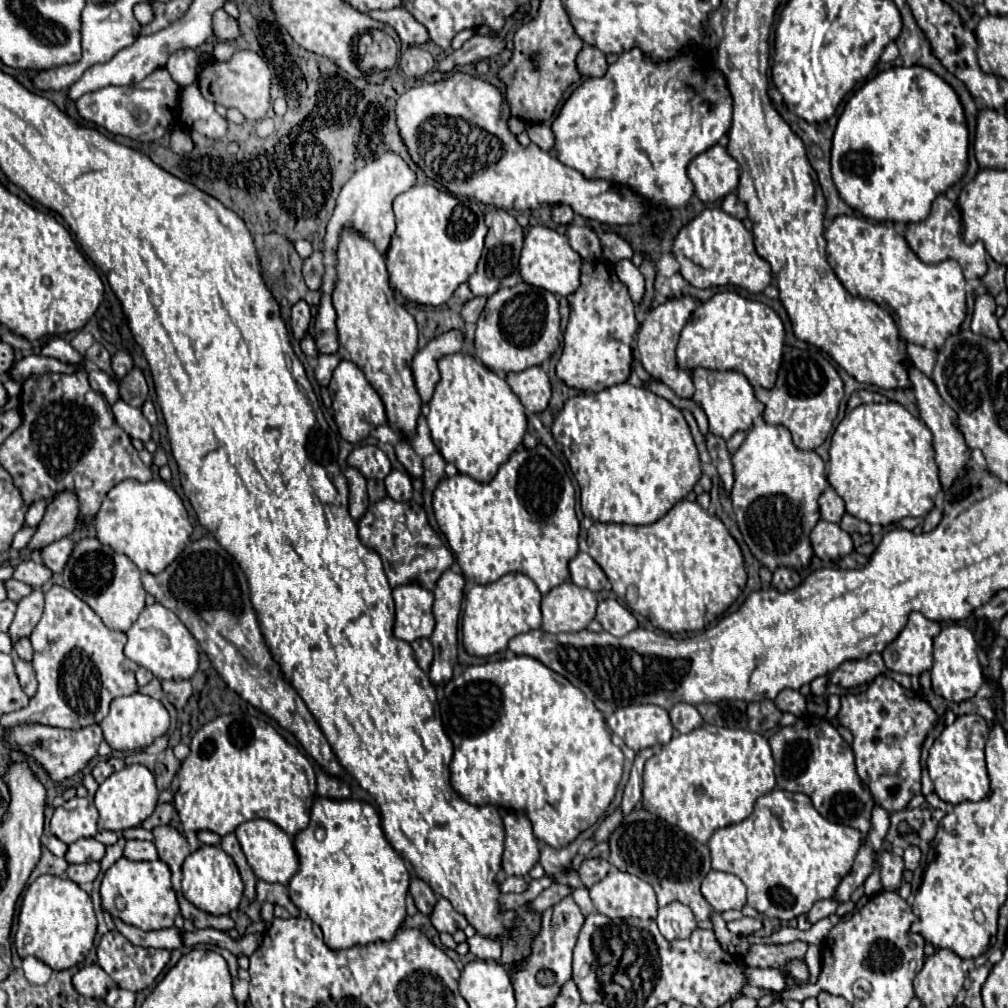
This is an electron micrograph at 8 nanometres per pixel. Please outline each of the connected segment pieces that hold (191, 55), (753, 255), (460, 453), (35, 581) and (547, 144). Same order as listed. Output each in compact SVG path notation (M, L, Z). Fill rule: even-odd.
M184 49L184 51L172 53L166 63L166 69L178 85L182 87L192 85L196 81L196 51Z
M704 209L688 225L680 229L674 239L672 255L680 263L682 277L694 287L722 287L734 285L748 293L762 293L772 283L770 263L754 249L752 233L740 219L730 217L722 209Z
M462 353L444 355L438 367L442 379L430 399L430 413L426 417L432 441L442 457L456 465L458 473L478 483L488 483L494 479L498 467L522 445L526 433L524 407L520 407L520 399L516 399L506 379L484 367L476 357Z
M22 561L20 565L14 567L14 577L18 581L28 583L30 587L42 587L52 577L52 571L46 565L34 561Z
M528 123L526 131L530 135L530 141L534 141L540 149L552 151L552 147L554 147L554 135L550 131L550 125L546 125L546 123Z

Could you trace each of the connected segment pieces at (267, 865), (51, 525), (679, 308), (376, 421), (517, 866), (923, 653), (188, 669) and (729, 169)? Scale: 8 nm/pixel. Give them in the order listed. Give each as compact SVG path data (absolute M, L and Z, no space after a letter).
M252 819L252 821L246 821L242 823L238 829L236 829L236 837L244 849L244 855L254 871L254 875L266 883L282 883L286 885L292 875L298 871L300 863L298 863L298 855L296 855L296 849L294 849L294 843L292 839L274 823L266 821L266 819Z
M62 491L54 497L44 513L44 521L38 523L28 547L30 549L44 549L46 545L72 535L78 527L78 501L76 495L70 491Z
M690 295L670 297L666 303L662 303L662 305L648 311L648 317L640 325L638 339L636 339L636 347L640 351L640 361L642 361L644 369L654 379L666 383L678 397L692 397L692 393L694 393L694 385L692 385L692 379L690 379L688 371L684 371L676 365L678 337L680 337L680 331L686 325L686 321L690 319L694 309L696 309L696 299L690 297Z
M342 361L328 385L330 395L332 395L332 409L334 409L334 421L338 425L340 435L350 441L358 443L370 435L372 429L386 425L386 411L380 395L372 389L372 385L366 381L364 373L352 363L352 361Z
M510 811L504 815L506 843L502 855L502 869L506 875L526 877L528 871L538 863L538 839L532 833L532 823L524 813Z
M910 613L906 627L882 651L884 663L890 671L920 675L932 667L932 639L940 633L936 621L926 619L922 613Z
M154 603L146 607L138 621L126 631L128 643L126 643L126 657L138 663L140 667L146 667L156 679L172 679L182 681L190 679L198 669L198 643L192 637L192 633L180 623L176 613L168 611L160 603Z
M720 145L700 153L688 165L688 177L694 183L696 195L704 203L714 203L724 195L736 191L740 179L740 165Z

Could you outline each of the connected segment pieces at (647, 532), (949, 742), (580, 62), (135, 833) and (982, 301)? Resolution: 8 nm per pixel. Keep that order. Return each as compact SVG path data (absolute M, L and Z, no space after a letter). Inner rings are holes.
M686 499L678 501L662 519L650 525L618 525L618 523L594 523L592 533L588 529L588 553L602 567L608 581L612 583L612 591L628 601L630 587L636 589L636 599L628 601L632 611L638 611L660 631L670 635L684 635L692 631L702 631L712 621L716 621L742 593L746 587L746 571L744 557L728 533L724 523L716 515L708 515L698 503L690 503Z
M980 715L956 717L952 725L946 725L940 737L934 741L926 767L934 783L936 795L946 803L980 801L988 795L988 771L984 761L984 745L988 739L988 725Z
M584 45L576 57L576 67L584 77L600 77L608 69L606 55L592 45Z
M132 827L132 829L124 829L122 831L122 837L124 839L152 839L152 833L146 831L144 827Z
M984 293L975 300L970 329L976 334L982 334L988 339L998 341L1002 337L1000 327L998 327L998 319L994 315L996 311L996 303L994 297Z

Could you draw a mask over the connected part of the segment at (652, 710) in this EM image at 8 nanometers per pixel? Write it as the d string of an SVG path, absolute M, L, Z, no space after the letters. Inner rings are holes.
M658 705L622 707L614 711L606 725L612 733L620 735L632 751L664 745L674 733L668 711Z

